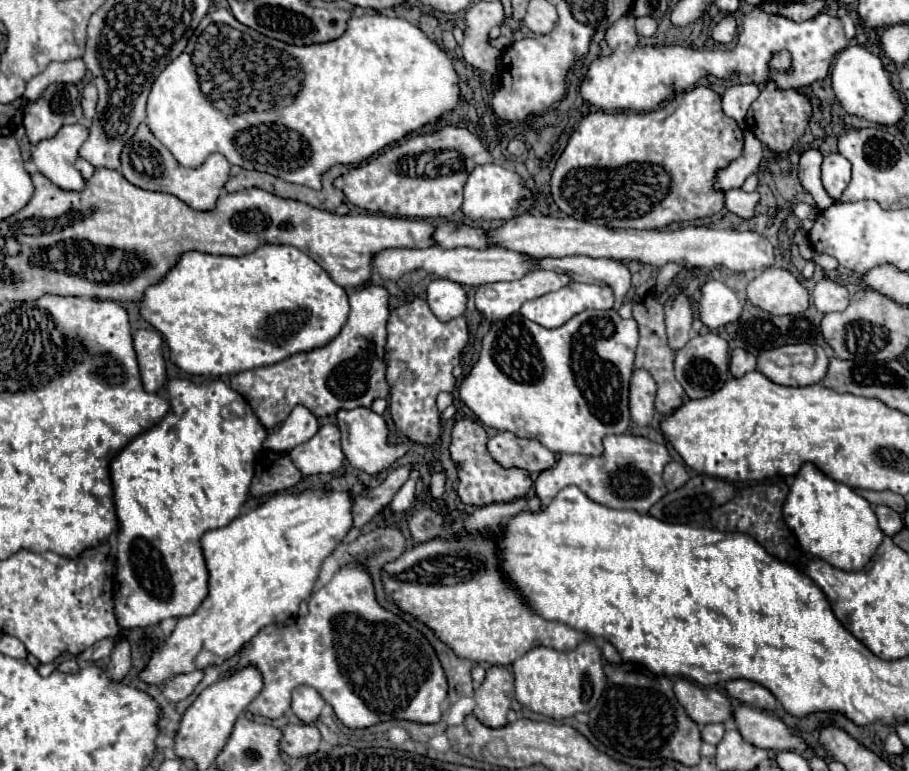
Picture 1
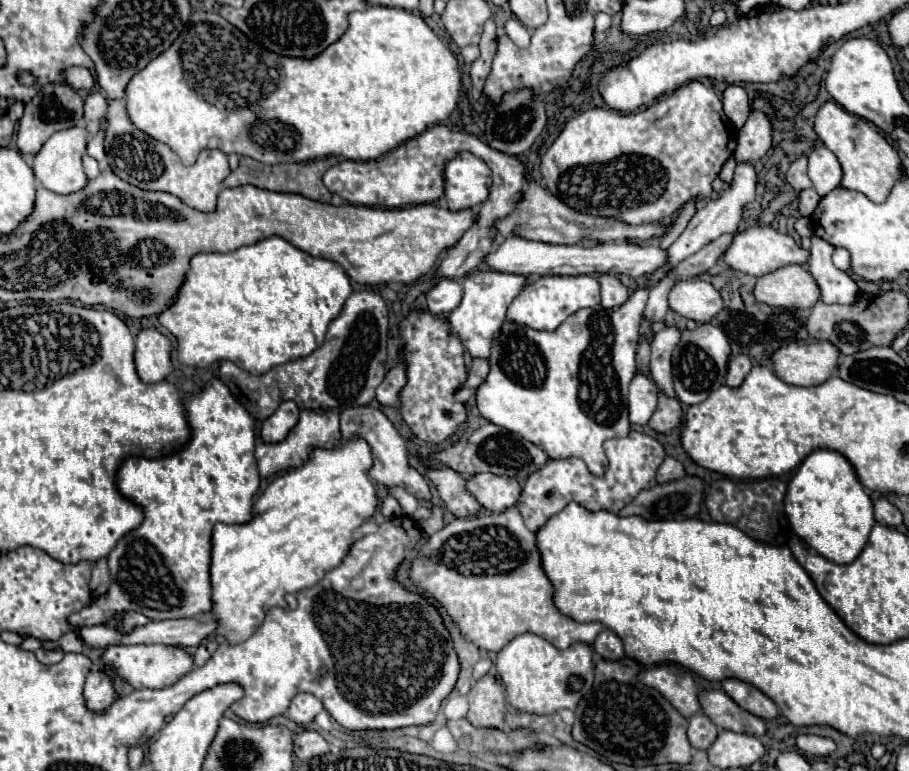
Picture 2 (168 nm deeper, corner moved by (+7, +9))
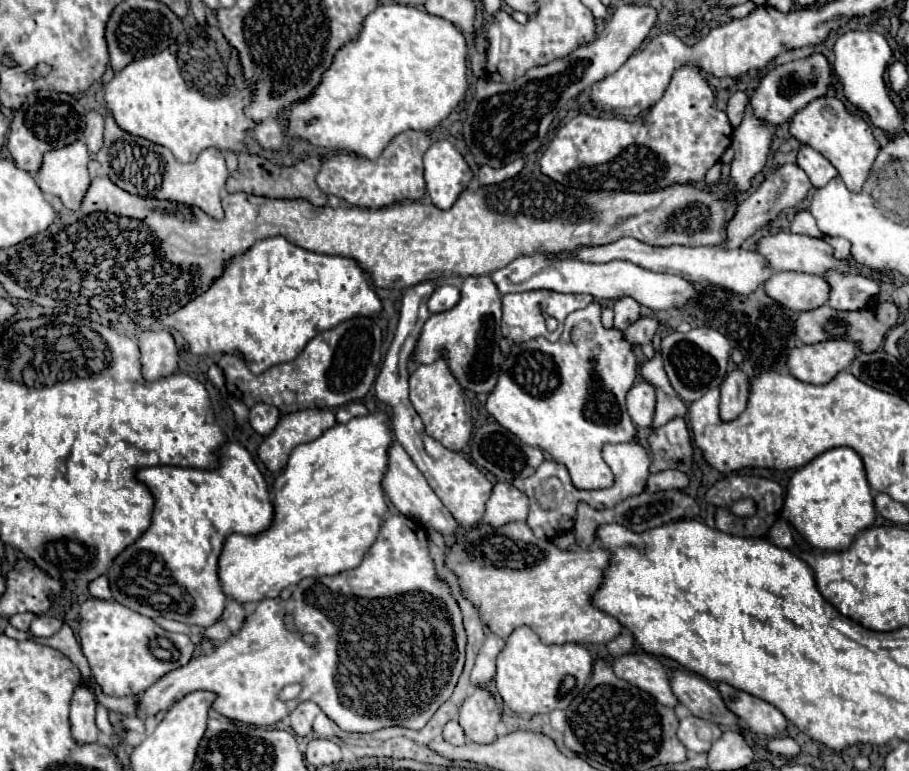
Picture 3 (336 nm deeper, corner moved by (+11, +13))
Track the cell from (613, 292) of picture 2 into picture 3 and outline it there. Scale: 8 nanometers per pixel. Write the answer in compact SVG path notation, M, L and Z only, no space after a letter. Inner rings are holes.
M618 298L614 304L614 326L626 330L634 320L640 318L640 304L634 298Z

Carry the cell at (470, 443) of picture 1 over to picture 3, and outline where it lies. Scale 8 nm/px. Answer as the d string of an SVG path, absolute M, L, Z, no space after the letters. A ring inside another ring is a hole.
M496 482L492 486L492 494L486 502L486 520L492 520L488 524L502 526L502 524L514 522L514 520L524 522L526 516L528 516L528 496L522 494L512 484Z

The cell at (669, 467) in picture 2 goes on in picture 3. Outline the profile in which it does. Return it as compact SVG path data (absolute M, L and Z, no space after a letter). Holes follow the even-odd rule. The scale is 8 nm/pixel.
M662 470L656 474L650 474L648 478L648 492L658 492L658 490L670 490L670 488L678 488L684 490L688 486L688 476L680 470Z

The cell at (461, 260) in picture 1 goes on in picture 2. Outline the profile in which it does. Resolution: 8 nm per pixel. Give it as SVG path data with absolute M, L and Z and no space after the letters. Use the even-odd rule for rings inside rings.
M506 238L496 246L486 264L500 272L512 272L520 276L578 276L578 274L614 274L640 278L650 276L658 268L668 264L668 252L660 246L638 246L630 242L604 242L604 244L580 244L580 246L540 246L540 242L524 242L522 238Z

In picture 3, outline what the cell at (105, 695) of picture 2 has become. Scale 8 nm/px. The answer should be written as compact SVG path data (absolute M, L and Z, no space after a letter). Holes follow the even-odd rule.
M80 684L72 696L72 710L70 710L70 724L72 736L80 744L96 742L98 740L98 726L96 726L96 700L92 690L86 684Z

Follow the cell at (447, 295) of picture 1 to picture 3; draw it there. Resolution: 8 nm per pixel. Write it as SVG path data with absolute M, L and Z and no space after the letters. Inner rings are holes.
M440 284L434 294L430 296L428 300L428 310L432 314L436 312L444 312L444 310L450 310L452 306L456 306L456 302L460 300L460 290L452 284Z

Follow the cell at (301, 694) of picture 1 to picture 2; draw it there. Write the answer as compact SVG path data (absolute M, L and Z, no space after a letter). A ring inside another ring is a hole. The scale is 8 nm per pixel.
M298 694L292 698L292 704L288 708L288 718L296 722L298 726L308 726L320 712L324 710L322 702L312 694Z

